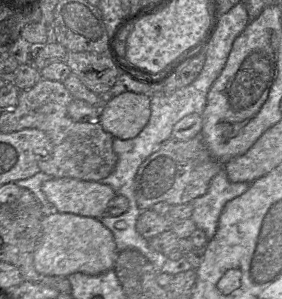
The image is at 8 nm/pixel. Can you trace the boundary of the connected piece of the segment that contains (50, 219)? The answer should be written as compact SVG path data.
M51 210L42 219L33 262L36 271L46 276L100 275L114 268L118 254L113 233L99 219Z

